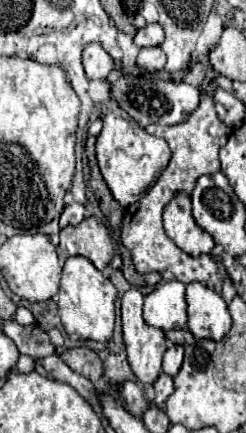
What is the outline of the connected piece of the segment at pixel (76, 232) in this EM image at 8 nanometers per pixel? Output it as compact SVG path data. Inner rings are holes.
M90 216L76 226L66 226L60 230L58 258L64 262L68 256L84 256L98 270L104 270L110 264L114 246L102 220Z

